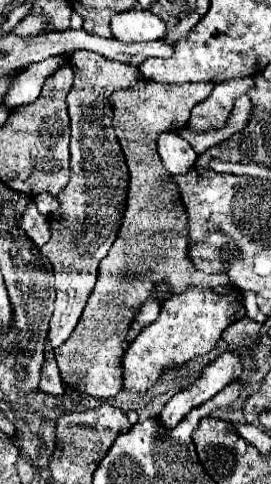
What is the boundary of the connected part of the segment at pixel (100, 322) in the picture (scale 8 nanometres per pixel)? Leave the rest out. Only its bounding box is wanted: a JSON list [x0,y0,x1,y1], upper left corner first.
[55,79,231,399]

